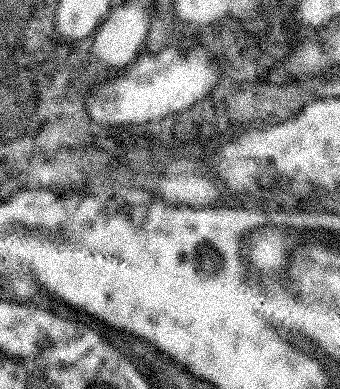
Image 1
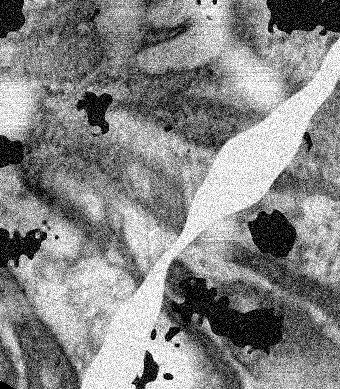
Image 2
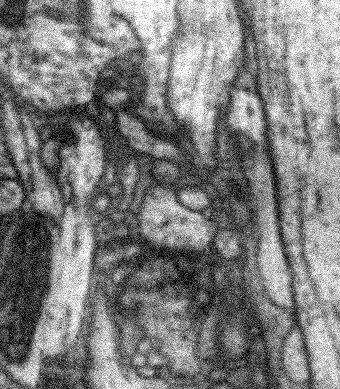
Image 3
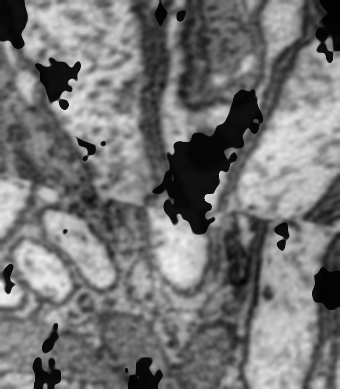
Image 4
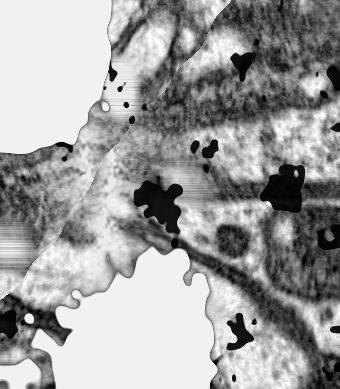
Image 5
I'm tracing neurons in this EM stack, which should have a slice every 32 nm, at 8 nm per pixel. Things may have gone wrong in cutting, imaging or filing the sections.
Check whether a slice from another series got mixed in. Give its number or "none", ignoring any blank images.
3

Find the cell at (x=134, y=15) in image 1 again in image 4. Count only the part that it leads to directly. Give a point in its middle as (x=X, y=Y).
(x=74, y=235)

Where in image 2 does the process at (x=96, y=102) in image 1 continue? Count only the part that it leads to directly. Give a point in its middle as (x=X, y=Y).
(x=226, y=90)

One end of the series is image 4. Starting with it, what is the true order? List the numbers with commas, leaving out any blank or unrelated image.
4, 2, 5, 1

